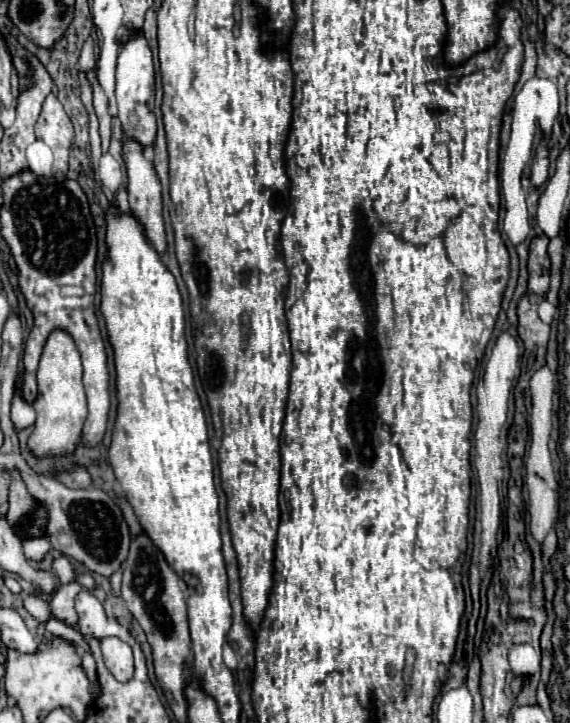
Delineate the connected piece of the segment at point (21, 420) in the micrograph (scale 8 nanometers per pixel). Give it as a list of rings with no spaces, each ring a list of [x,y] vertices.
[[[16,392],[14,400],[12,400],[10,420],[12,420],[12,424],[14,424],[14,430],[16,430],[16,432],[20,432],[20,430],[24,430],[24,428],[32,426],[32,424],[34,424],[34,420],[36,420],[36,414],[34,414],[32,404],[30,404],[30,402],[26,402],[26,400],[22,398],[22,394],[20,394],[20,392]]]

